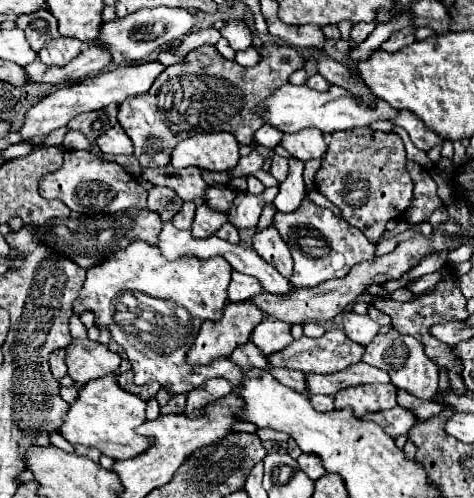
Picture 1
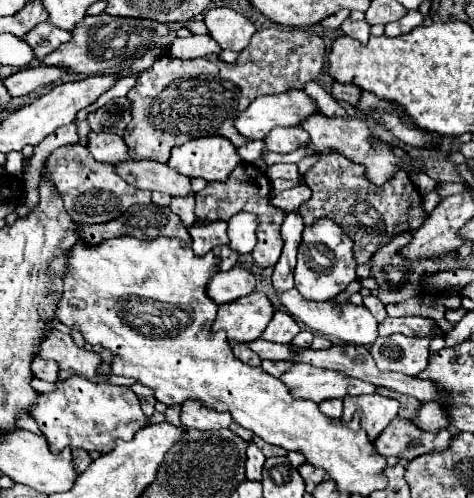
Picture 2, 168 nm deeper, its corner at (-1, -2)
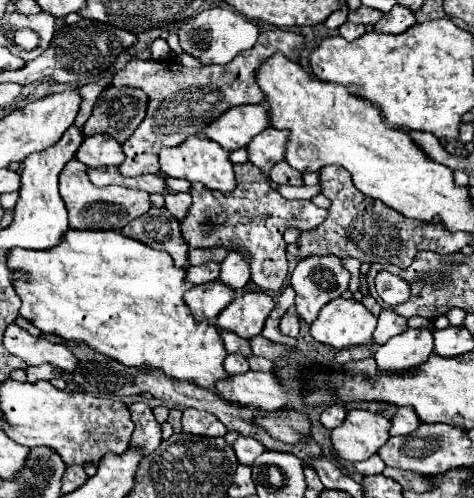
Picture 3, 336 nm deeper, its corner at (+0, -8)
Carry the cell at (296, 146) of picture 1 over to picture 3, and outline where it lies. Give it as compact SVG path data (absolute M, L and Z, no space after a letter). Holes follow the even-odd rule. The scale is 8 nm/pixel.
M269 128L267 132L261 132L259 136L255 136L255 140L251 140L251 144L247 144L249 160L263 172L263 176L267 180L271 180L269 178L271 168L285 158L287 144L289 144L287 130Z

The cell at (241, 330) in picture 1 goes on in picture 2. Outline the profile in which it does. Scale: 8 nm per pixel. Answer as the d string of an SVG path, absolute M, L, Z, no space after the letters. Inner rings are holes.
M252 292L236 302L218 306L218 316L212 330L226 330L230 342L252 342L262 336L262 330L274 316L274 308L264 292Z

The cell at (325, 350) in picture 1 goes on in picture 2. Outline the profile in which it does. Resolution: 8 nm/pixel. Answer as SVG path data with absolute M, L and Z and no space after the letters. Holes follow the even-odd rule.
M264 338L248 342L246 346L266 360L290 360L296 350L292 344L272 344L272 342L266 342Z

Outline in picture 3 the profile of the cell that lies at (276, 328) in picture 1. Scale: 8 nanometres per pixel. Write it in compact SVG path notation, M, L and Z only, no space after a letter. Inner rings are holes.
M283 314L281 322L279 322L279 332L295 338L299 334L299 318L295 314Z

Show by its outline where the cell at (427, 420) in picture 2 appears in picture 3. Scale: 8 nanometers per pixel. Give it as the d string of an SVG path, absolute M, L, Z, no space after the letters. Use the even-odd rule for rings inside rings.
M401 406L397 410L397 414L395 414L395 418L391 420L391 436L393 434L395 436L407 436L413 430L417 430L419 424L421 424L421 420L419 420L417 412L411 410L411 408L407 408L407 406Z

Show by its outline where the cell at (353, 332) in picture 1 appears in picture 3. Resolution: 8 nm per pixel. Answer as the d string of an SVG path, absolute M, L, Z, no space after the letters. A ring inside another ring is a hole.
M335 298L321 308L309 326L309 334L321 344L341 350L371 344L375 326L377 318L361 302Z

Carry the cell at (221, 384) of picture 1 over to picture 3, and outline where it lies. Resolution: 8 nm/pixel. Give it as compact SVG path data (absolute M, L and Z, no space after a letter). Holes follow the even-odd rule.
M185 408L181 422L183 422L183 432L187 434L197 434L197 436L225 436L227 434L227 428L219 422L219 418L203 410Z

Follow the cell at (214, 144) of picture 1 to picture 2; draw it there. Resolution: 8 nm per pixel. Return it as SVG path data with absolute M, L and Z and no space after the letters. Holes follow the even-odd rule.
M204 136L204 138L194 138L178 148L172 150L172 156L168 160L168 166L174 168L176 172L188 176L188 178L204 178L206 182L226 182L230 172L240 164L240 156L232 142L228 138L220 136Z

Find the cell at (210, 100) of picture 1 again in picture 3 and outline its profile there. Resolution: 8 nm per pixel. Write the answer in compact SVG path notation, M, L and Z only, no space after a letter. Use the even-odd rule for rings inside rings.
M273 30L273 32L261 32L257 44L251 50L239 52L239 56L235 56L235 60L231 60L229 64L223 64L223 66L185 68L183 64L171 62L171 60L131 60L121 72L115 74L113 86L139 88L147 94L149 104L147 104L147 114L143 118L143 124L139 124L139 128L133 132L133 136L123 144L125 162L119 166L119 172L123 172L123 176L155 174L155 172L159 172L159 152L161 152L161 148L183 144L189 136L205 136L205 128L209 124L213 124L215 120L219 120L233 106L265 102L267 96L261 92L261 88L257 84L259 68L277 52L281 52L283 56L289 56L293 62L299 64L299 56L301 56L303 50L305 50L305 36L303 34L295 34L295 32L289 32L289 30Z

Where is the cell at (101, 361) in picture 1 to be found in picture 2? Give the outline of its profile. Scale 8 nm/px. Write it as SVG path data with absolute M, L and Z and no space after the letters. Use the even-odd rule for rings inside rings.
M56 328L48 330L48 334L40 338L38 356L44 360L58 362L60 368L72 368L78 376L84 376L90 380L96 376L96 368L100 366L100 354L78 348L72 342L70 334L62 334Z

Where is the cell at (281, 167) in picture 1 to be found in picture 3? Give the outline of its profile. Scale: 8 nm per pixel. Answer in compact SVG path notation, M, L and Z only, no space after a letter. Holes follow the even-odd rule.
M281 160L279 164L275 164L275 168L271 170L271 180L275 184L293 184L293 186L301 186L303 184L303 178L301 178L301 172L291 168L285 160Z

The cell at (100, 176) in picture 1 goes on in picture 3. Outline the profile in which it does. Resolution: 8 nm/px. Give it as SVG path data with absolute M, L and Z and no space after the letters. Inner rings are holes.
M71 158L59 174L59 190L61 190L61 198L63 198L67 212L69 212L71 228L75 228L75 230L115 230L115 232L121 232L121 228L125 224L129 224L133 218L141 216L143 212L147 212L151 208L147 192L129 190L129 188L123 188L123 186L97 188L95 184L91 184L87 170L89 170L87 164L83 164L77 158Z

